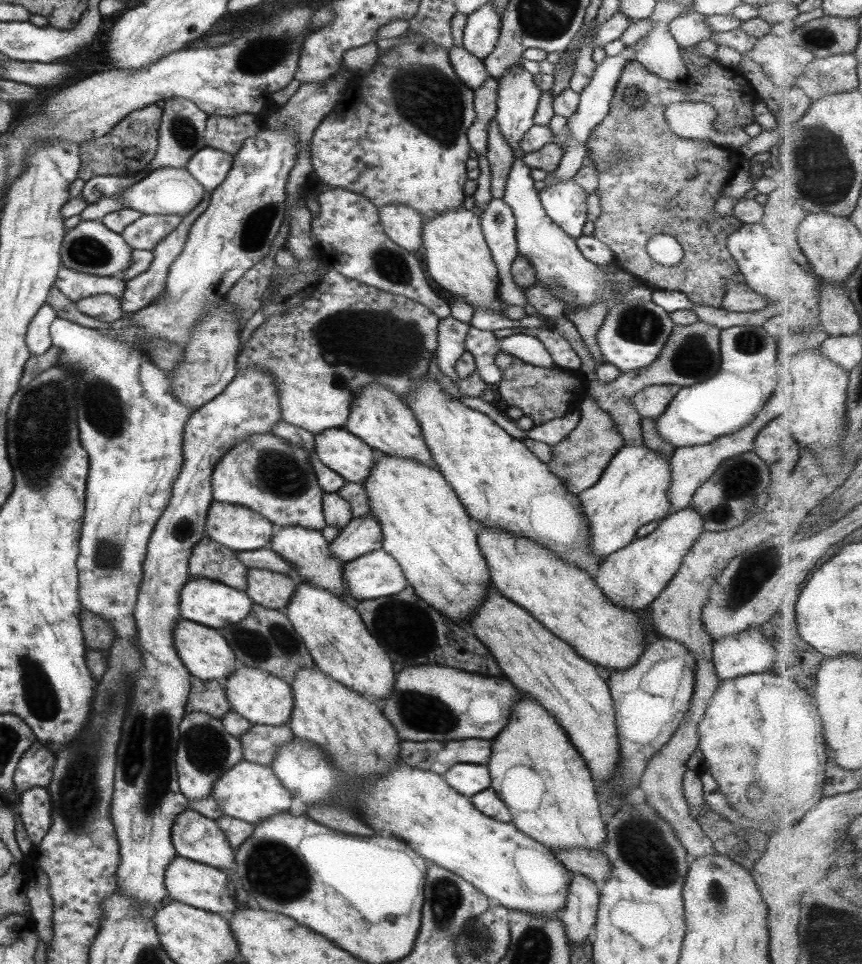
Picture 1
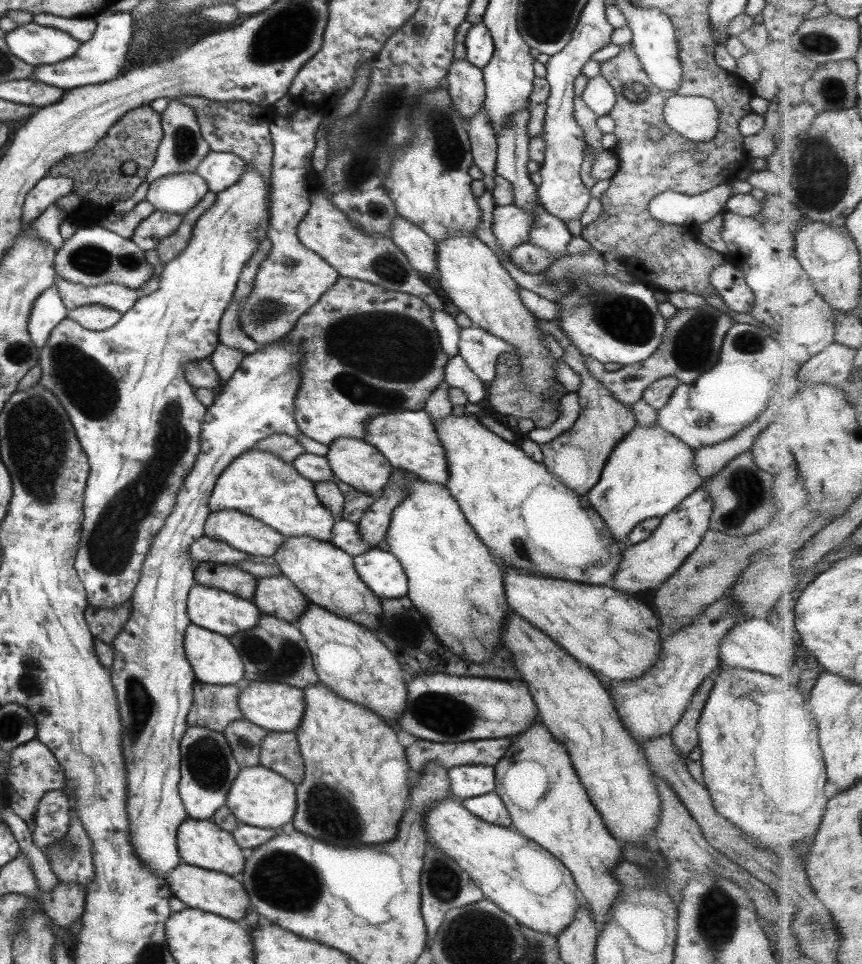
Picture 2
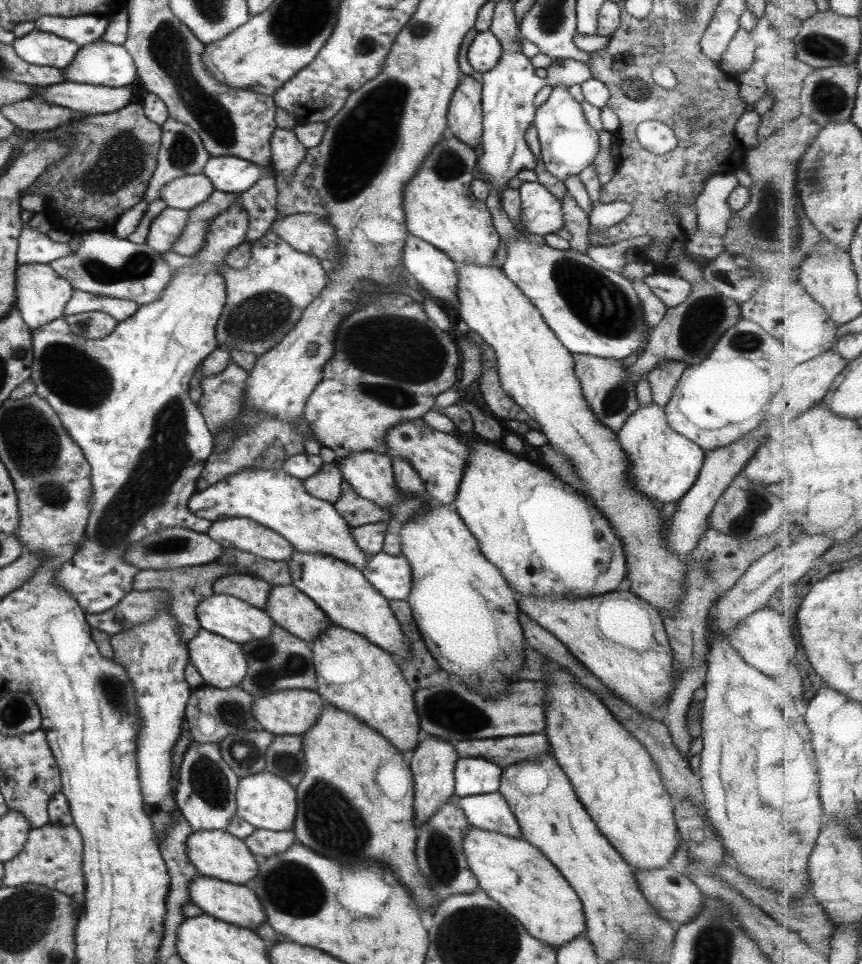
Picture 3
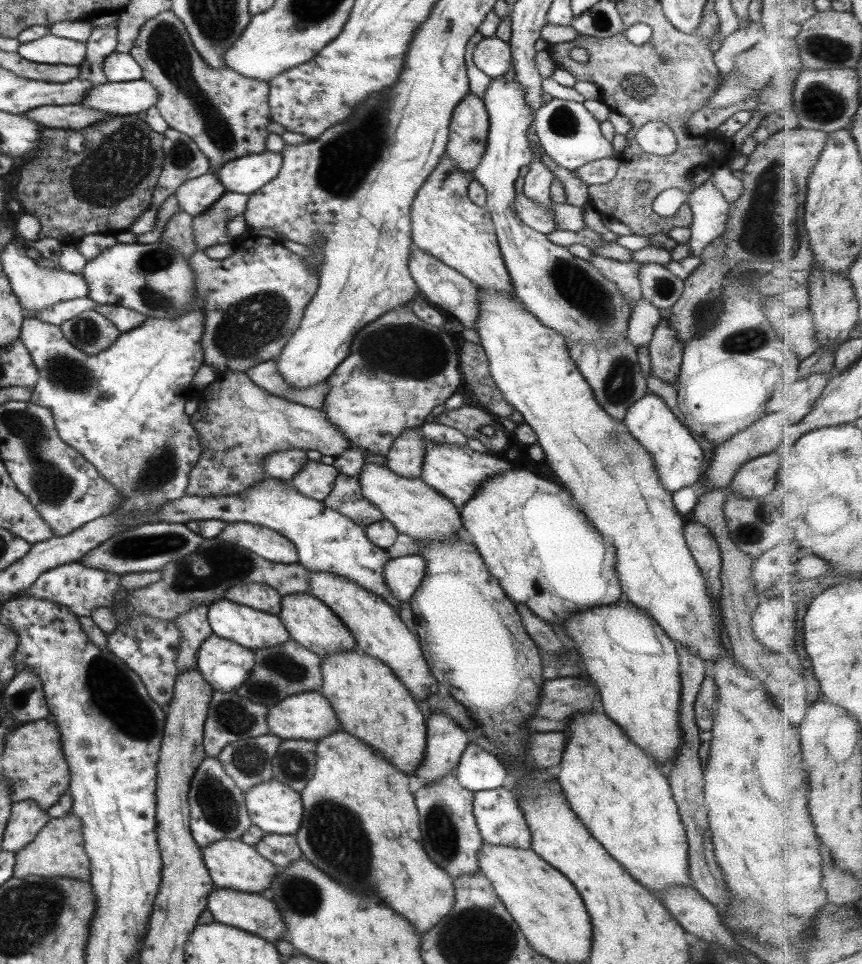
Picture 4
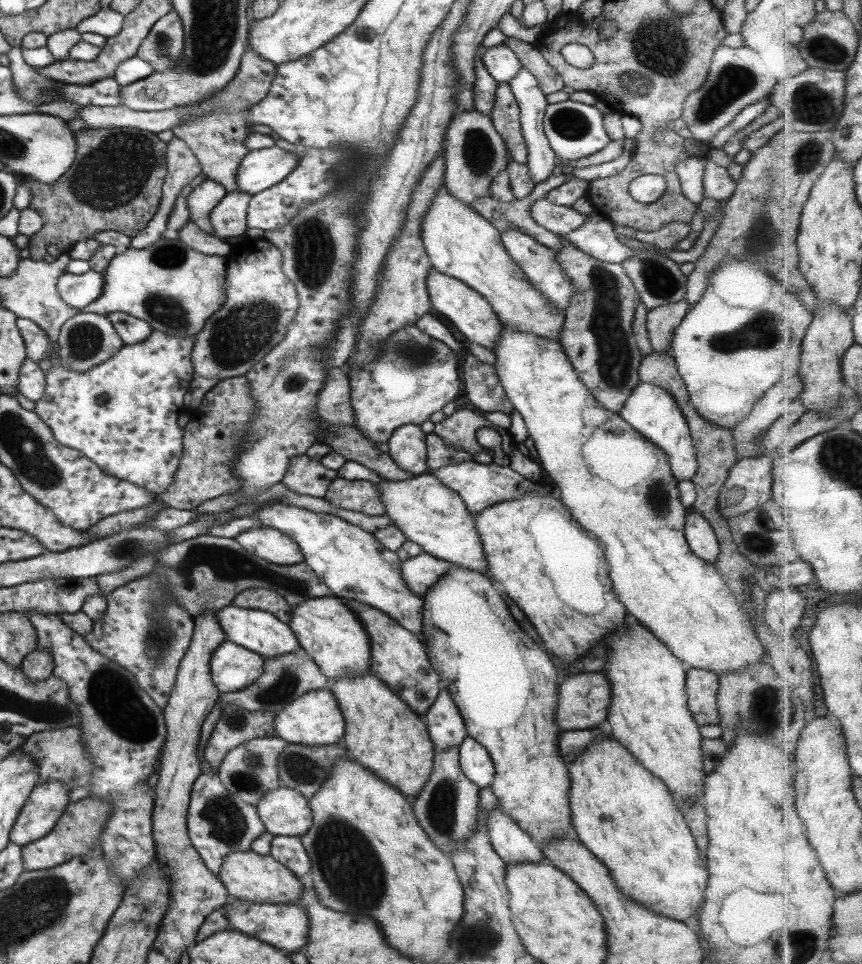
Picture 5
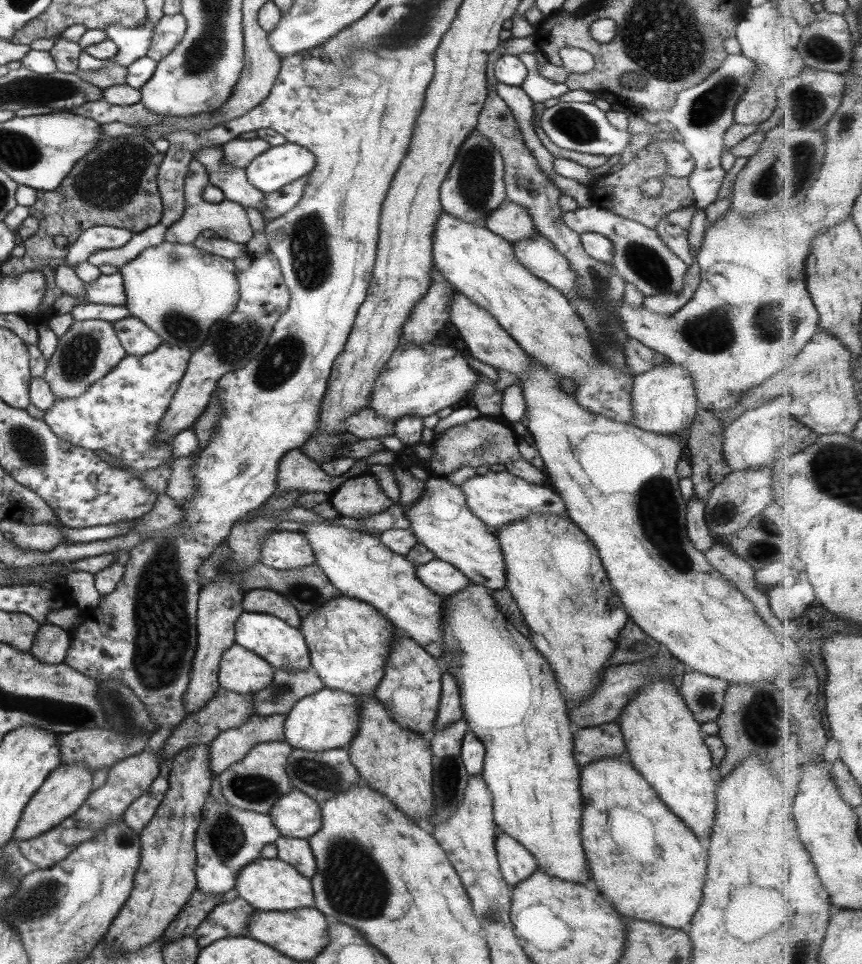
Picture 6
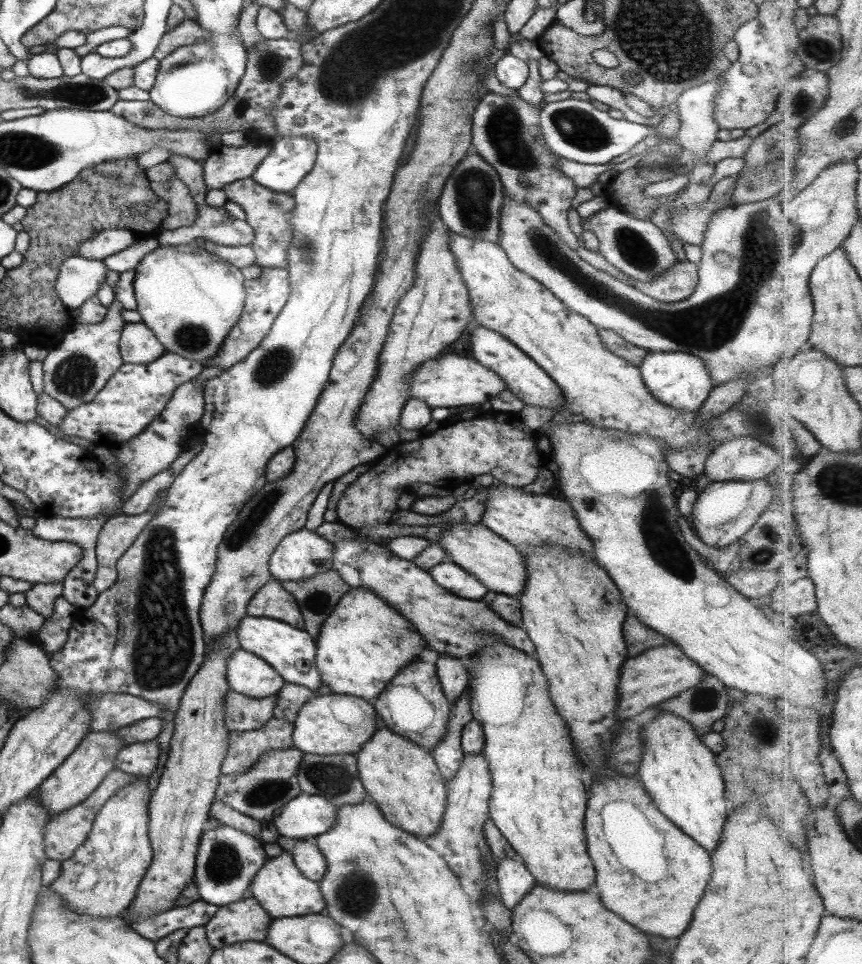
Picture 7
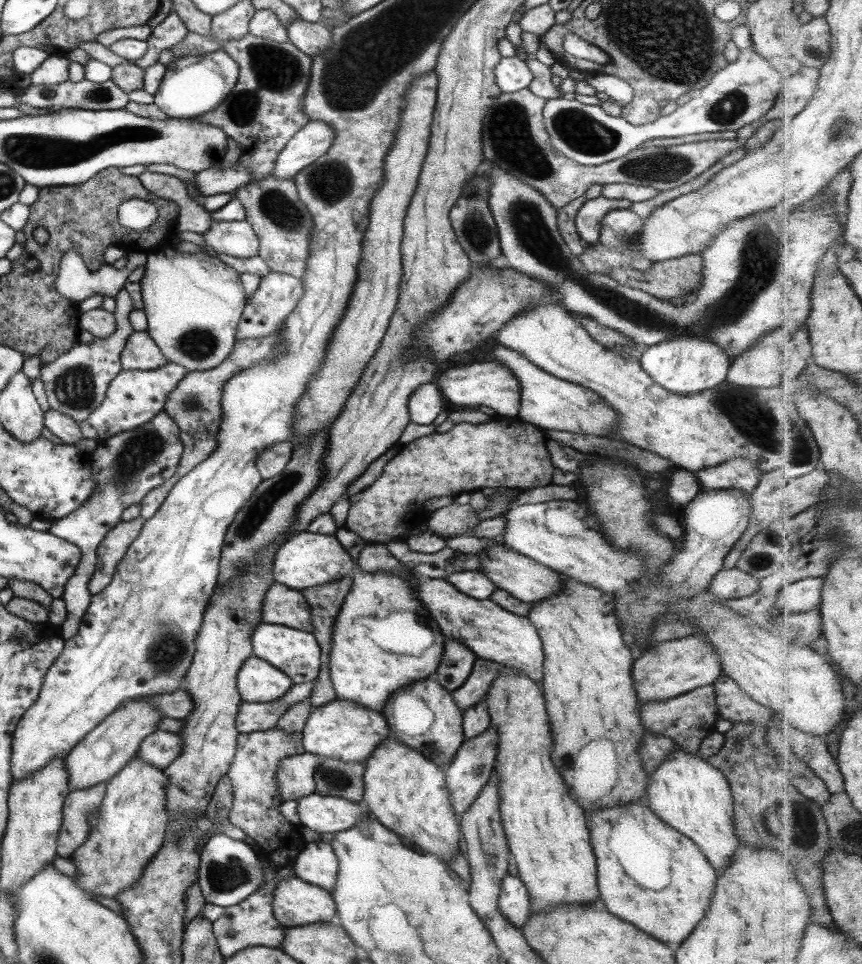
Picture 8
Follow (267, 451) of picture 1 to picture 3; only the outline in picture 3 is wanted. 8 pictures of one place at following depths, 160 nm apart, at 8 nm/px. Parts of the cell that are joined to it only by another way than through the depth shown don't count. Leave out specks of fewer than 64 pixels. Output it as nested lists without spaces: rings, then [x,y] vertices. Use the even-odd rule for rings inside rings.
[[[244,468],[235,474],[230,474],[227,478],[204,488],[201,492],[193,493],[187,502],[189,513],[210,523],[229,519],[243,518],[251,520],[278,536],[281,536],[297,552],[310,552],[311,554],[326,554],[338,558],[357,571],[363,571],[363,565],[367,565],[367,556],[357,544],[353,542],[349,534],[349,526],[345,520],[334,510],[331,503],[317,500],[314,496],[309,496],[305,492],[302,480],[289,476],[279,469]]]

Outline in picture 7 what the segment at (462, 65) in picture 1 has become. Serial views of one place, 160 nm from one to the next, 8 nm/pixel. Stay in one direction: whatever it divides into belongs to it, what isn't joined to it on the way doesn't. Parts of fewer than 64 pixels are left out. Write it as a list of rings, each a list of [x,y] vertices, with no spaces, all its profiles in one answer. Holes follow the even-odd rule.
[[[471,150],[459,161],[450,174],[451,176],[446,179],[442,186],[442,191],[437,201],[438,215],[443,224],[450,232],[459,236],[466,236],[469,240],[489,240],[497,243],[499,237],[499,211],[505,195],[498,174]]]

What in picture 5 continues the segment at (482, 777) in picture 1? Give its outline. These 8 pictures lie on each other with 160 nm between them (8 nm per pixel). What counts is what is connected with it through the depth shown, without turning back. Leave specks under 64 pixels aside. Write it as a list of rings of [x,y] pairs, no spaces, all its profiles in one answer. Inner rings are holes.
[[[469,735],[457,747],[458,763],[463,776],[478,789],[487,787],[495,774],[488,752]]]

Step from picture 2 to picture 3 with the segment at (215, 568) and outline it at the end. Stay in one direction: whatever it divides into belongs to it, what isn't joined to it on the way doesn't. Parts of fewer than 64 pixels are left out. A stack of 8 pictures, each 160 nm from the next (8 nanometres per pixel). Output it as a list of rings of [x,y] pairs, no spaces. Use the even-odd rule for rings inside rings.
[[[233,573],[215,580],[212,586],[212,594],[227,594],[234,596],[253,608],[264,609],[268,599],[268,593],[272,585],[248,574]]]

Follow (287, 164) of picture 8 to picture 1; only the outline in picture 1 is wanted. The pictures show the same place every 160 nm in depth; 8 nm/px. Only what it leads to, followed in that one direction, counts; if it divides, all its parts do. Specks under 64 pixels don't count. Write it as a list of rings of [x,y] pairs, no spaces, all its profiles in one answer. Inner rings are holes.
[[[200,148],[189,161],[187,172],[202,184],[205,193],[212,193],[231,171],[232,156],[215,148]]]

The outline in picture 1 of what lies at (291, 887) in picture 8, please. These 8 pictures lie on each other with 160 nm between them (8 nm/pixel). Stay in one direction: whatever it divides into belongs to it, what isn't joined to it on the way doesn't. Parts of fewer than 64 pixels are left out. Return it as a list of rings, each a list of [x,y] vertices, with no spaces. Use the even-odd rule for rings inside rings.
[[[186,810],[175,817],[171,840],[176,856],[223,871],[234,866],[235,851],[217,823],[196,811]]]

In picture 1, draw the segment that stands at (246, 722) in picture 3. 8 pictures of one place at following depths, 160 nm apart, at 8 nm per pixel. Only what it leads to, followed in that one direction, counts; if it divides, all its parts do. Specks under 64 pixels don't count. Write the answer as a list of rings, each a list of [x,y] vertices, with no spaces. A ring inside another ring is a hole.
[[[193,676],[190,677],[185,713],[205,712],[209,716],[222,719],[230,711],[230,704],[227,702],[222,681],[202,681]]]

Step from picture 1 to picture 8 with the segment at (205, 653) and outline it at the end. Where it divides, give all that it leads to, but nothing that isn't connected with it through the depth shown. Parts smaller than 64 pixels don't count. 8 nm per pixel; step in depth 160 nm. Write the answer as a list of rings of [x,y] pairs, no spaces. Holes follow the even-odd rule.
[[[250,656],[239,669],[236,685],[243,702],[269,702],[283,697],[292,680],[268,662]]]

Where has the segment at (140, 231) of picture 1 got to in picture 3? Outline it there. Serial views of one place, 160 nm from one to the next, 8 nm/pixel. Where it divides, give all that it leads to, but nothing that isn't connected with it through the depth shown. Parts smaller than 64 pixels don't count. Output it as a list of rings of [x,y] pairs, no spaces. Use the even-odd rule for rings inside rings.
[[[165,207],[153,220],[145,244],[155,252],[169,252],[188,219],[188,211]]]

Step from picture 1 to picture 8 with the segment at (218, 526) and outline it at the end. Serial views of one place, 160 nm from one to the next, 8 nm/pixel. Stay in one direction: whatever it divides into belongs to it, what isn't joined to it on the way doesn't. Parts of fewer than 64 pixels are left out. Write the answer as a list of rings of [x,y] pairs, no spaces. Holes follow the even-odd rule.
[[[306,531],[295,534],[278,548],[271,566],[271,574],[274,582],[299,591],[351,576],[354,568],[354,561],[334,535],[324,536]]]

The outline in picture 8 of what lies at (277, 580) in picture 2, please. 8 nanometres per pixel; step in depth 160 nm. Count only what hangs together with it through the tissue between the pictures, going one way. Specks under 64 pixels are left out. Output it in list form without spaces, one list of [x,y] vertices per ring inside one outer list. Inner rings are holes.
[[[402,565],[401,573],[403,576],[397,576],[395,572],[363,572],[359,568],[355,567],[351,573],[352,583],[347,591],[347,594],[344,596],[344,601],[342,602],[341,608],[339,609],[339,614],[337,614],[332,632],[331,632],[331,647],[330,655],[328,656],[328,671],[330,676],[330,681],[336,694],[337,698],[341,700],[349,700],[352,703],[359,704],[369,710],[374,710],[381,712],[381,710],[386,705],[386,701],[390,700],[391,697],[407,686],[412,684],[416,680],[421,680],[422,678],[431,678],[433,674],[437,672],[440,660],[444,648],[443,644],[445,642],[444,638],[439,634],[439,629],[437,628],[435,622],[431,622],[431,618],[425,616],[427,610],[420,603],[419,599],[416,599],[416,592],[412,587],[411,577],[415,576],[411,568],[407,568],[405,565]]]

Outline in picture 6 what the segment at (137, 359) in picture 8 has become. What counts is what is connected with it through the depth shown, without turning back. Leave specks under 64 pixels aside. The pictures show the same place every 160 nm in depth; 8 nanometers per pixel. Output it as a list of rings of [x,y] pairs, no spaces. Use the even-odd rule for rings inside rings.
[[[128,316],[112,323],[116,337],[129,356],[143,356],[153,352],[162,340],[139,319]]]

